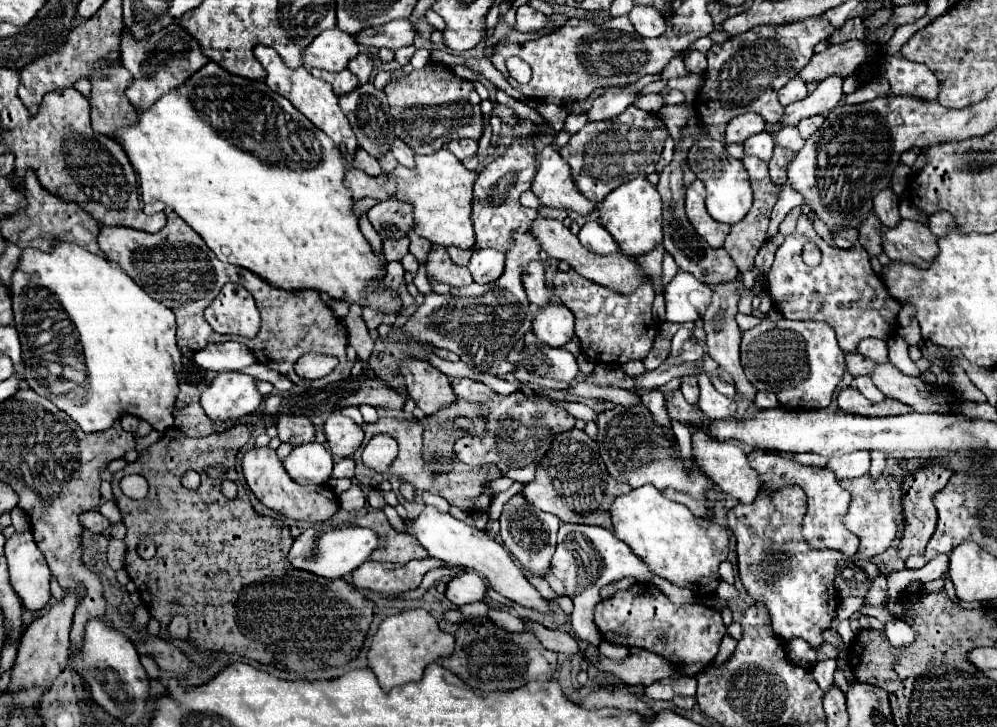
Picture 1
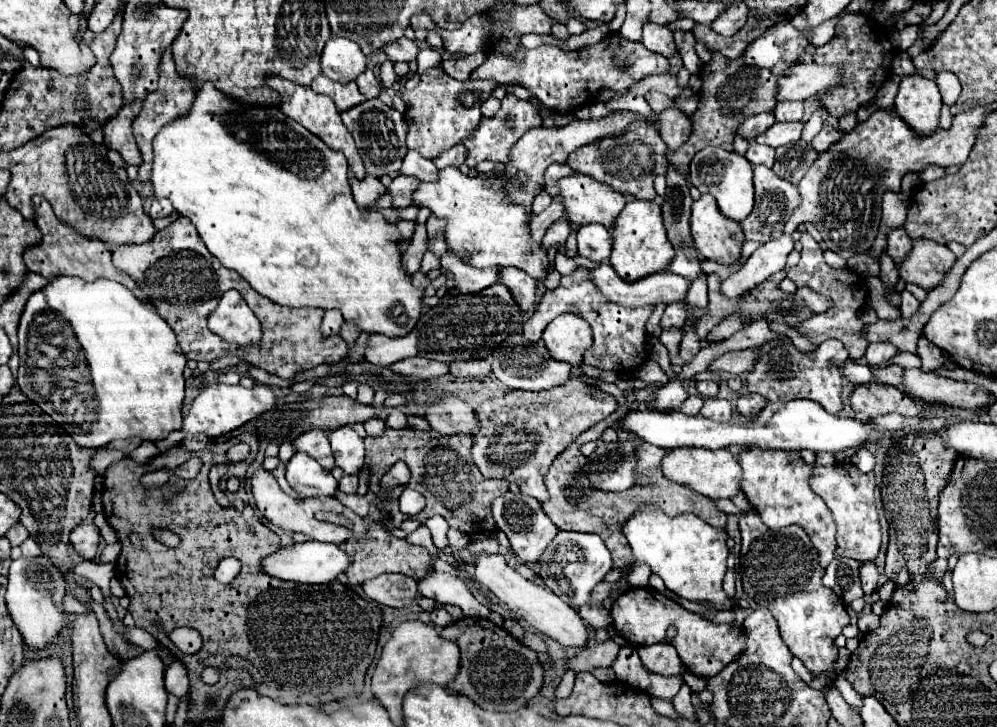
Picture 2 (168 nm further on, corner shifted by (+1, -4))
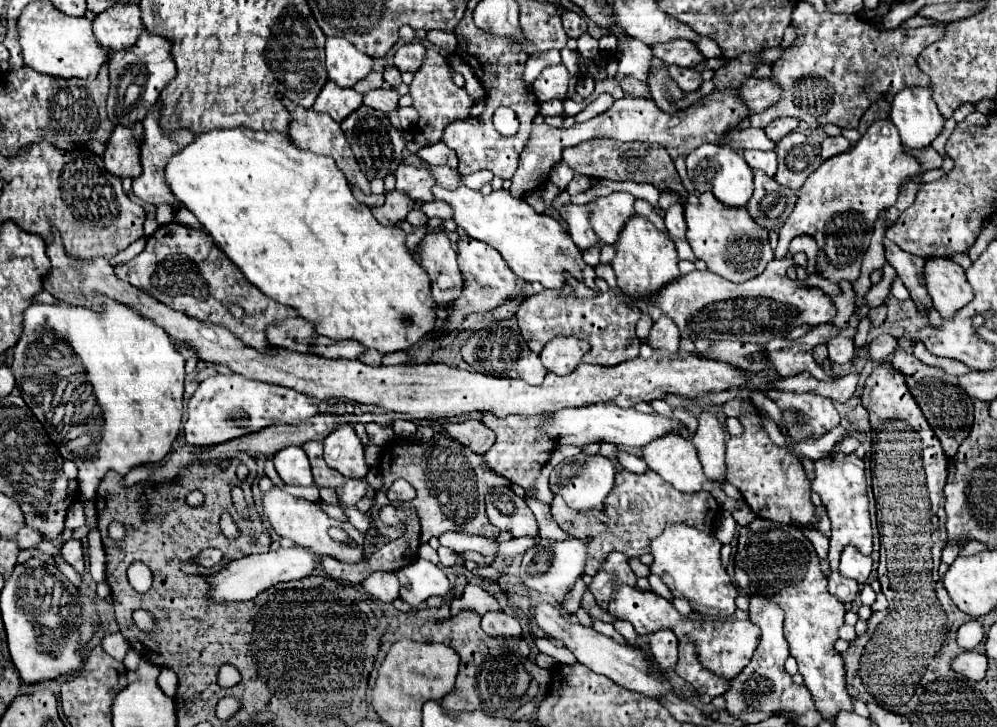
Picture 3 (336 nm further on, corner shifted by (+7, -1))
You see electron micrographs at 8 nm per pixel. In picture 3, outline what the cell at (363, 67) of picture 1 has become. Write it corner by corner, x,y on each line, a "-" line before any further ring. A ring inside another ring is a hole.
373,90
369,94
365,94
365,106
369,108
375,108
375,110
381,110
381,112
391,112
391,110
397,110
399,108
399,94
395,90

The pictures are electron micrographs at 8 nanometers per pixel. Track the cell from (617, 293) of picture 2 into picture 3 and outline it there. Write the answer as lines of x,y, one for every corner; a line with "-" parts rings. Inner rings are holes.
791,258
773,260
763,274
743,284
733,284
713,272
693,270
691,274
681,276
657,292
653,304
677,324
681,338
689,340
707,338
767,344
773,338
787,336
801,324
819,326
831,322
835,318
835,302
831,296
827,296
821,288
799,286
797,282
789,280
789,266

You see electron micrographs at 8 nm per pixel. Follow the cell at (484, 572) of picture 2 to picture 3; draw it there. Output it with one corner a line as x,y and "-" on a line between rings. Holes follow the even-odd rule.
539,604
537,610
535,610
535,618
537,618
537,624
539,628
543,628
549,636
553,636
555,640
561,640
577,658
577,662
585,664
587,668
591,668
593,672
597,674
603,674
607,678
611,678
615,684
619,684
621,688
627,688
627,690
633,690
633,692
639,692
647,698
663,698
671,692
675,692
673,684
659,676
657,672
653,672
649,668
649,656
639,650
637,646
631,646
631,644
619,644
615,642
613,638
607,638
599,632
595,632
593,628
585,628
581,624
573,624
569,616
563,614
561,606
551,606
551,604

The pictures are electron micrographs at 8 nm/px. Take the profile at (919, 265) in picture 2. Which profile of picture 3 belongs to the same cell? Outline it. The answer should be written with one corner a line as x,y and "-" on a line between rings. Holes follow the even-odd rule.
949,258
927,260
925,280
933,306
945,320
951,320
975,296
965,278
965,270

